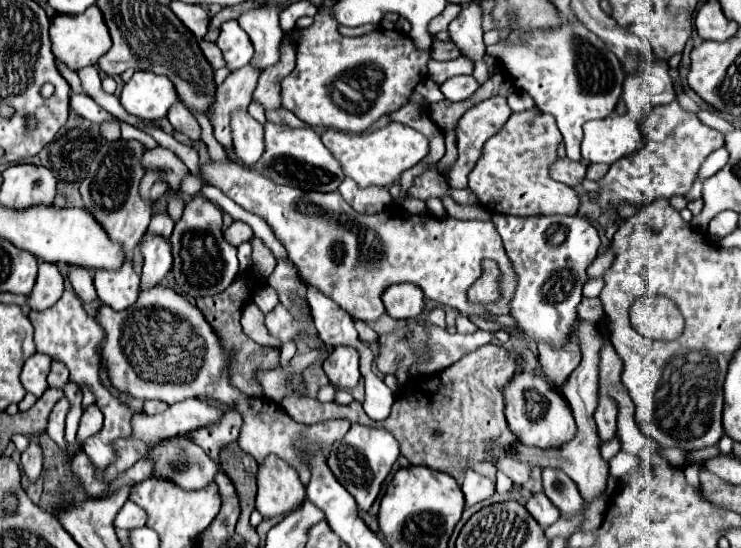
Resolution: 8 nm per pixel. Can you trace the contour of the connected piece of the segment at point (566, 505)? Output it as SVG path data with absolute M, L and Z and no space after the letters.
M546 467L542 469L542 485L548 499L554 501L554 505L560 509L560 515L572 515L582 509L582 497L578 493L576 483L560 469Z

